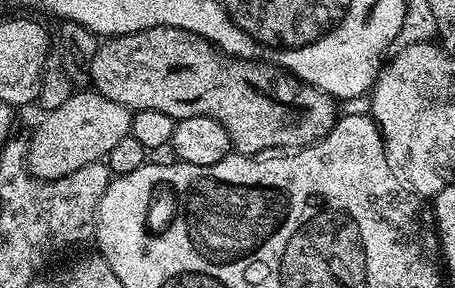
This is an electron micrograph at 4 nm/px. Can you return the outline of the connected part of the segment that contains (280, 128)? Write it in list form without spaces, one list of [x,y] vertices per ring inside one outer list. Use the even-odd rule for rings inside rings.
[[[150,28],[149,30],[134,32],[128,36],[113,36],[104,39],[100,43],[98,50],[95,51],[95,57],[91,63],[89,80],[93,85],[94,91],[100,92],[105,98],[113,98],[113,102],[121,102],[121,106],[132,110],[161,110],[161,114],[169,114],[175,121],[184,120],[185,118],[197,118],[198,116],[208,116],[219,122],[225,128],[231,139],[232,149],[236,153],[244,156],[271,154],[276,150],[308,148],[308,146],[315,144],[321,138],[325,138],[325,134],[329,134],[329,130],[335,125],[337,119],[337,111],[335,112],[335,107],[337,107],[336,101],[332,97],[326,96],[321,90],[314,88],[311,84],[307,84],[303,80],[298,80],[290,72],[283,71],[282,68],[278,68],[275,64],[265,64],[262,60],[238,60],[235,56],[227,56],[224,52],[220,52],[215,45],[210,44],[205,38],[201,38],[197,34],[186,32],[180,28]]]

